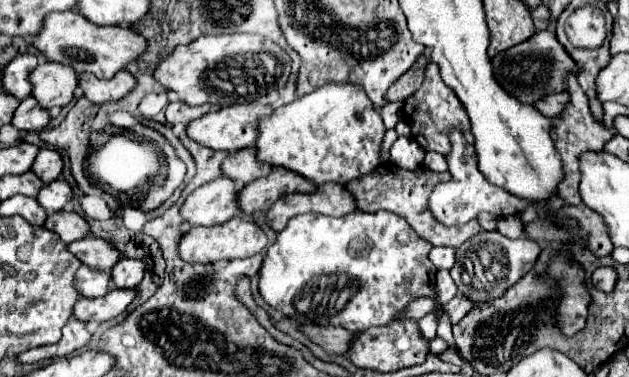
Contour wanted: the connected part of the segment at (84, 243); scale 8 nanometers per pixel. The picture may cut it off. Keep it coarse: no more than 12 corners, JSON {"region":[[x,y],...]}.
{"region":[[91,236],[67,246],[85,266],[109,272],[119,260],[111,244]]}

